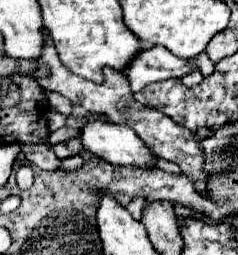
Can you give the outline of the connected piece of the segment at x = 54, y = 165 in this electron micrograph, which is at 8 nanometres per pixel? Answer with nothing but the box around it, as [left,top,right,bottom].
[22,144,60,170]

